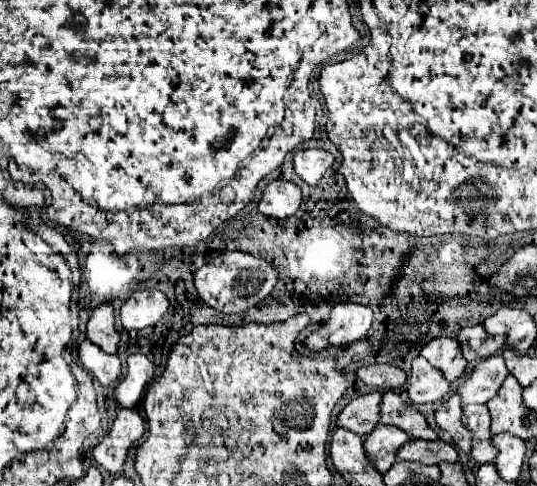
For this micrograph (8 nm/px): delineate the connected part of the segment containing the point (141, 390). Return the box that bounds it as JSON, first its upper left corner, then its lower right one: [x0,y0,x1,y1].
[115,354,155,408]

